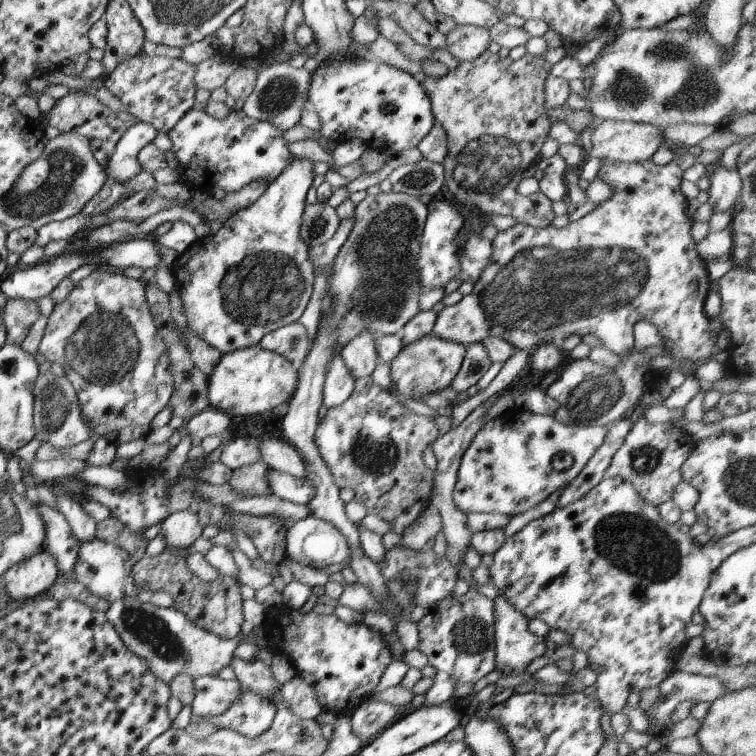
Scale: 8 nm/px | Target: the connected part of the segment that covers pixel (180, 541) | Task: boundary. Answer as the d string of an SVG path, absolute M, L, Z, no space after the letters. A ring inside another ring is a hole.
M190 510L173 512L161 522L160 533L163 536L165 546L174 549L187 548L201 536L203 527L200 525L197 516Z

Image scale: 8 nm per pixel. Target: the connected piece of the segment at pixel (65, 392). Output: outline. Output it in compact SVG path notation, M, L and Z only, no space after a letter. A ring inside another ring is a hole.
M45 370L44 373L38 372L33 384L32 397L34 438L41 440L42 443L47 442L49 446L59 450L71 448L88 438L89 431L81 417L75 390L66 376L56 376L50 370Z

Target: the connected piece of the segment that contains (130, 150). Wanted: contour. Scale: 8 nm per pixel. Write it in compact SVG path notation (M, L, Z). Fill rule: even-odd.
M141 121L127 128L125 134L117 140L104 167L106 175L111 176L115 182L125 182L139 174L142 168L137 162L137 155L147 142L152 142L155 134L156 130L152 126Z

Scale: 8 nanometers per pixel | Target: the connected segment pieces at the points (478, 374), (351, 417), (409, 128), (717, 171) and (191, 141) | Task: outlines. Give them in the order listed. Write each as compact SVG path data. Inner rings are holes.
M481 342L470 343L466 346L459 372L455 374L449 387L453 388L455 392L467 390L469 386L475 385L481 380L491 365L491 360L489 360L485 348L481 346Z
M370 376L354 379L354 384L351 396L343 404L322 410L313 440L336 487L352 490L355 494L354 500L363 502L367 513L387 522L389 531L401 534L430 504L434 471L423 464L421 456L423 450L438 437L439 432L433 419L401 406L395 396L376 386Z
M339 58L317 65L311 73L307 101L315 111L321 128L321 138L339 143L357 139L367 149L388 155L415 148L434 123L429 97L418 78L371 58Z
M718 165L714 166L714 171L708 176L710 186L707 191L708 203L712 207L713 214L722 213L726 210L733 210L737 192L740 190L741 181L738 172L725 170Z
M194 102L190 110L187 110L170 128L166 134L171 142L173 154L177 157L179 170L187 176L186 184L191 190L197 190L211 195L213 188L221 188L223 192L235 192L247 186L249 182L257 180L275 180L282 174L283 168L293 160L293 156L287 150L287 143L283 140L283 134L277 126L267 121L253 120L242 110L230 109L229 114L223 120L215 119L208 114L208 104L205 102Z

